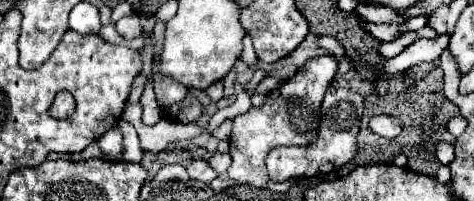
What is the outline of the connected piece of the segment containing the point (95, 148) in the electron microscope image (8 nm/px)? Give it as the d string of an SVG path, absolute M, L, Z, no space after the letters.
M94 142L82 152L71 154L70 157L72 161L85 161L93 158L102 158L103 155L100 151L98 143Z

